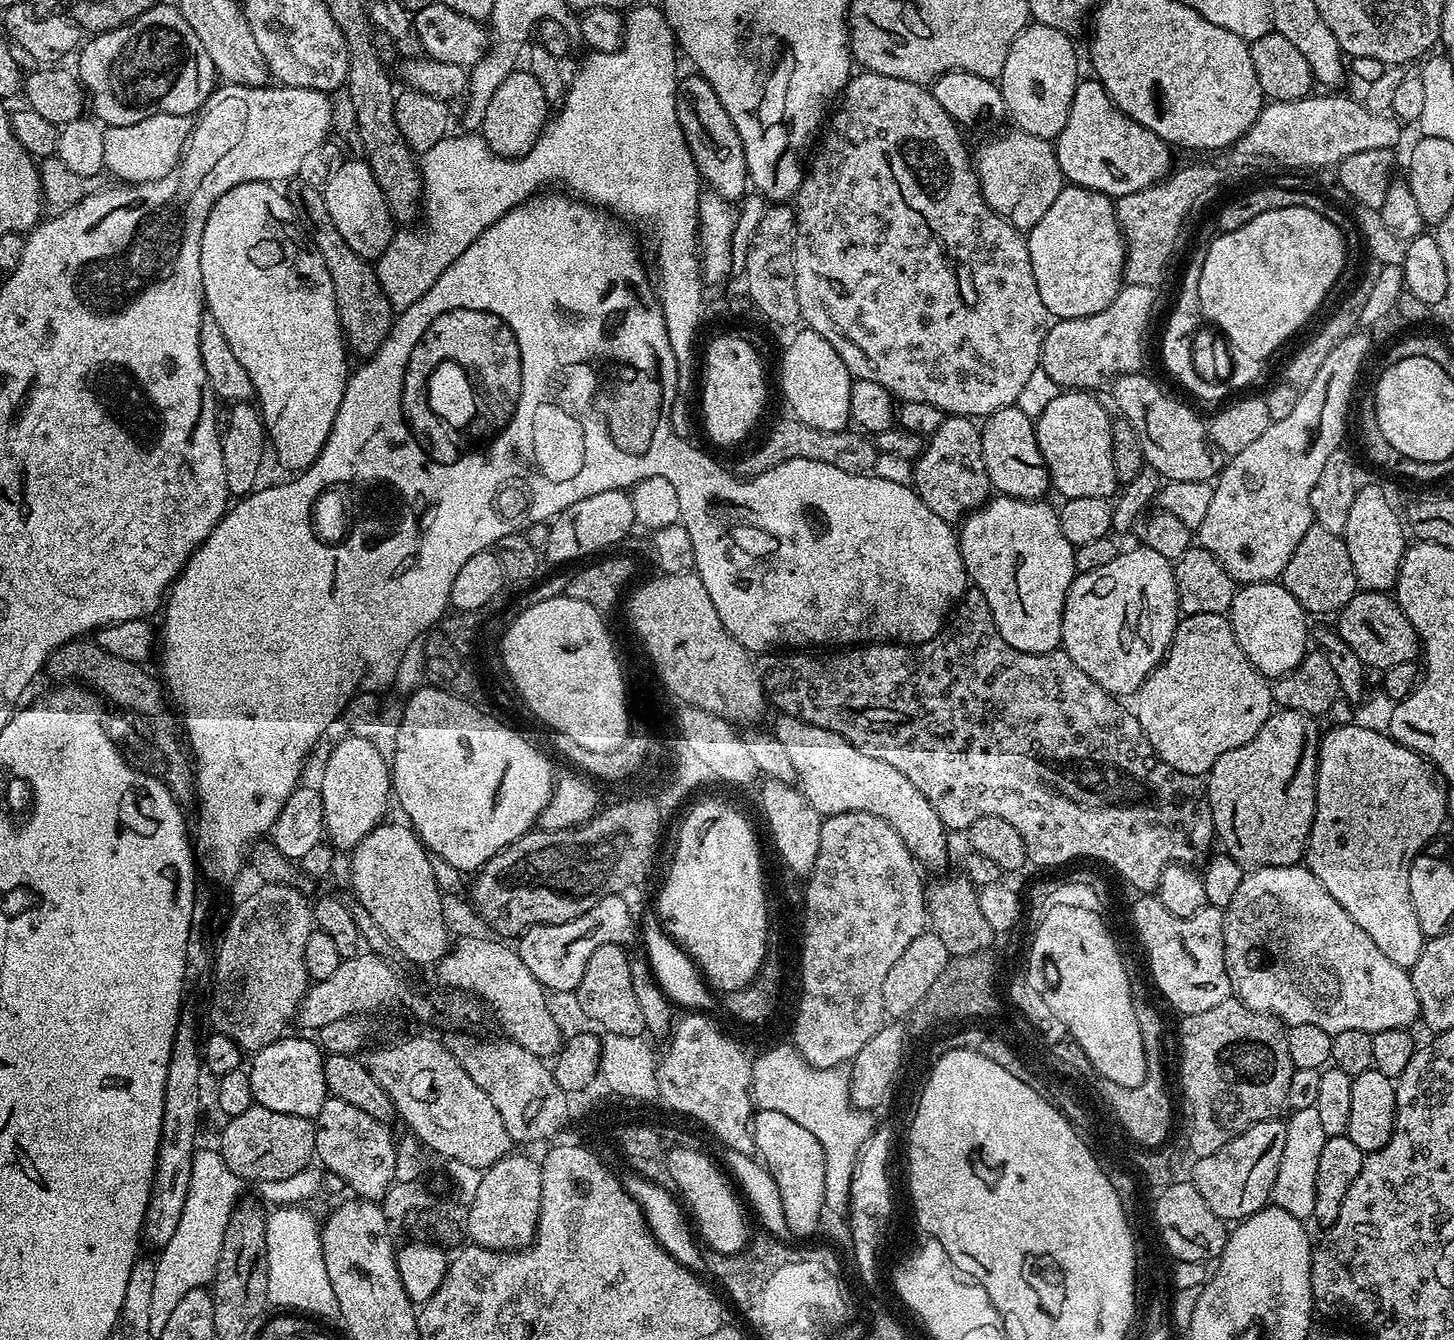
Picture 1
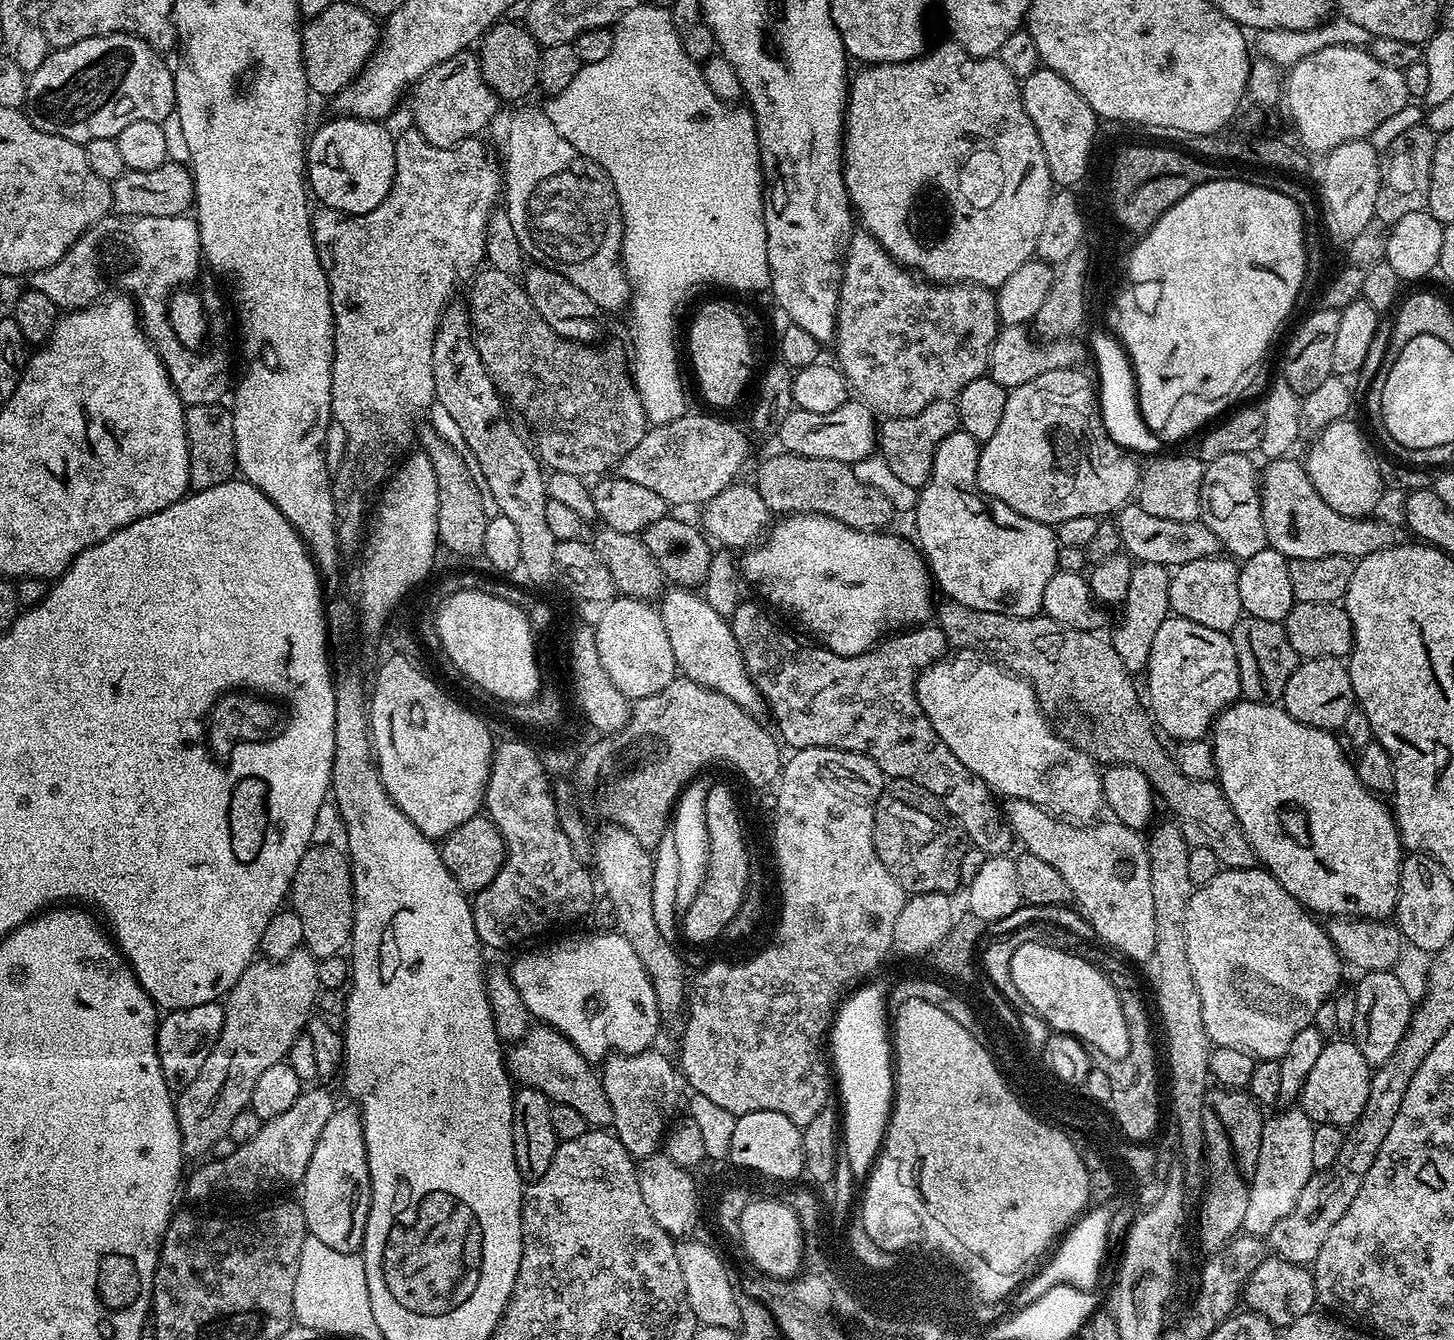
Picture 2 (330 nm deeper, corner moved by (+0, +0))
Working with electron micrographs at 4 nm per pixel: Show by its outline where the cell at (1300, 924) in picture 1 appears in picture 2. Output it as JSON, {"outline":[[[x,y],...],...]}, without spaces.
{"outline":[[[1260,866],[1224,868],[1217,876],[1210,878],[1210,882],[1199,885],[1193,891],[1186,914],[1186,955],[1190,958],[1190,970],[1194,970],[1194,986],[1198,986],[1198,998],[1202,1002],[1202,1022],[1213,1045],[1230,1046],[1234,1050],[1248,1052],[1257,1061],[1279,1061],[1280,1057],[1286,1054],[1294,1034],[1298,1034],[1298,1030],[1309,1027],[1313,1023],[1315,1015],[1325,1007],[1324,999],[1328,995],[1331,997],[1341,987],[1340,975],[1346,971],[1339,954],[1336,953],[1336,948],[1330,942],[1325,925],[1319,922],[1321,923],[1313,913],[1303,904],[1299,904],[1268,871]]]}

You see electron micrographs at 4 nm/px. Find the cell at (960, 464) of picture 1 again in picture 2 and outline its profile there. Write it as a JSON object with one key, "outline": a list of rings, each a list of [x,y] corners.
{"outline":[[[939,400],[930,402],[926,410],[918,410],[918,414],[909,416],[889,416],[878,424],[878,455],[884,459],[886,466],[894,470],[894,475],[914,486],[918,490],[932,476],[934,454],[942,442],[950,434],[960,428],[960,419],[955,400]]]}

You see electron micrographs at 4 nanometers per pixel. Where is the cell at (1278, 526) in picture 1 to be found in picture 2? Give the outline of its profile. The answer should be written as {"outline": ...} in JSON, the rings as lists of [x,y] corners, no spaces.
{"outline":[[[1138,502],[1125,504],[1115,513],[1114,519],[1123,551],[1142,564],[1161,564],[1166,569],[1175,570],[1186,562],[1198,562],[1198,558],[1210,558],[1221,551],[1214,530],[1200,520],[1174,522],[1170,518],[1154,518],[1154,514],[1146,514]]]}

